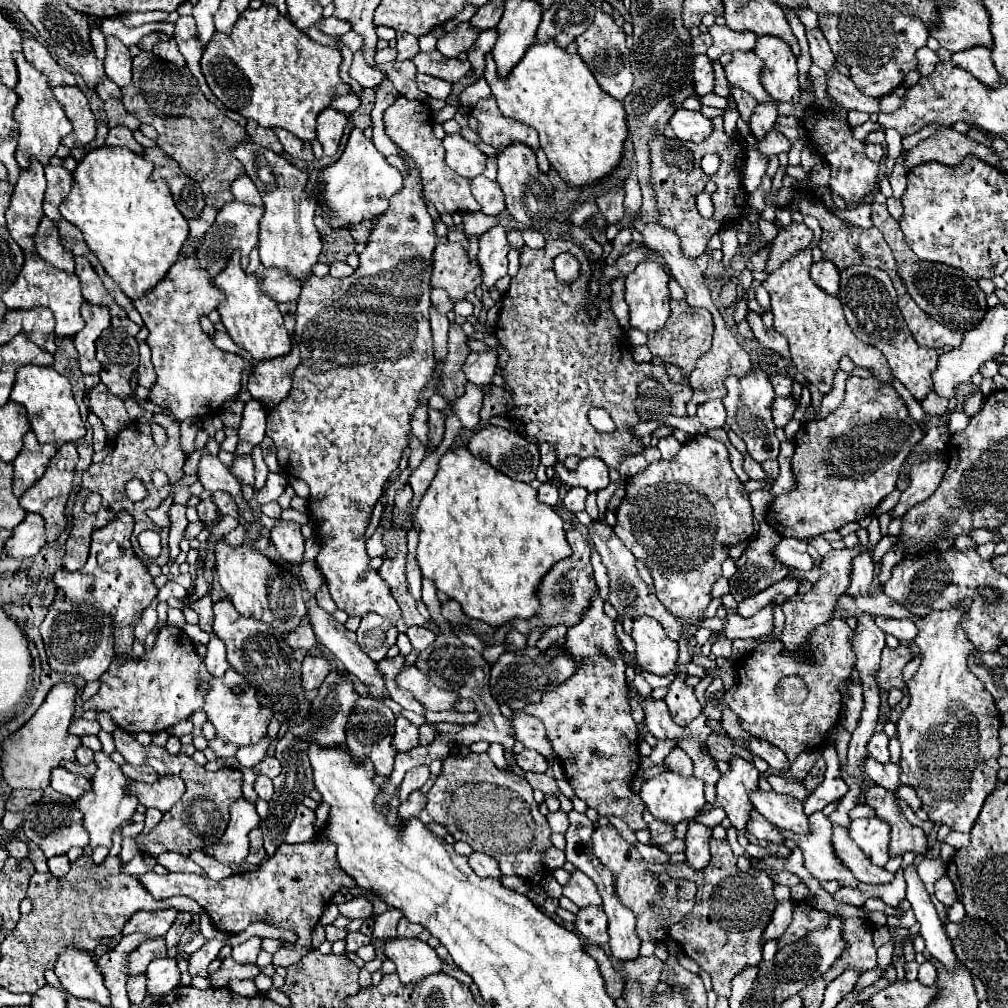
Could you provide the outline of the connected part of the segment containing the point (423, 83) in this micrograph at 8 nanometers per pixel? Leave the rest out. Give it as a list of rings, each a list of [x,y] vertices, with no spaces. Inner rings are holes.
[[[418,73],[416,75],[416,85],[420,91],[424,91],[428,97],[432,99],[446,99],[448,93],[450,93],[450,83],[446,83],[444,79],[434,79],[434,77],[428,77],[428,75],[422,75]]]

